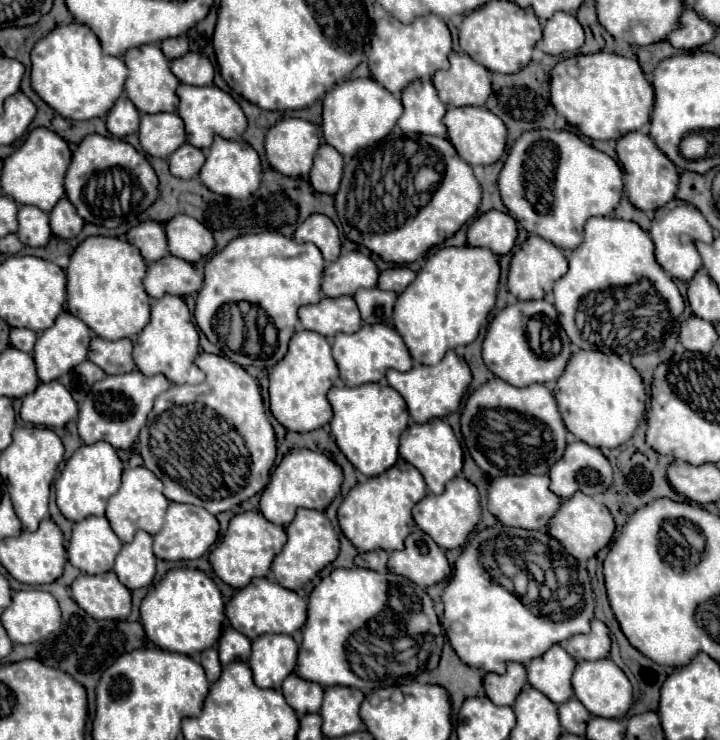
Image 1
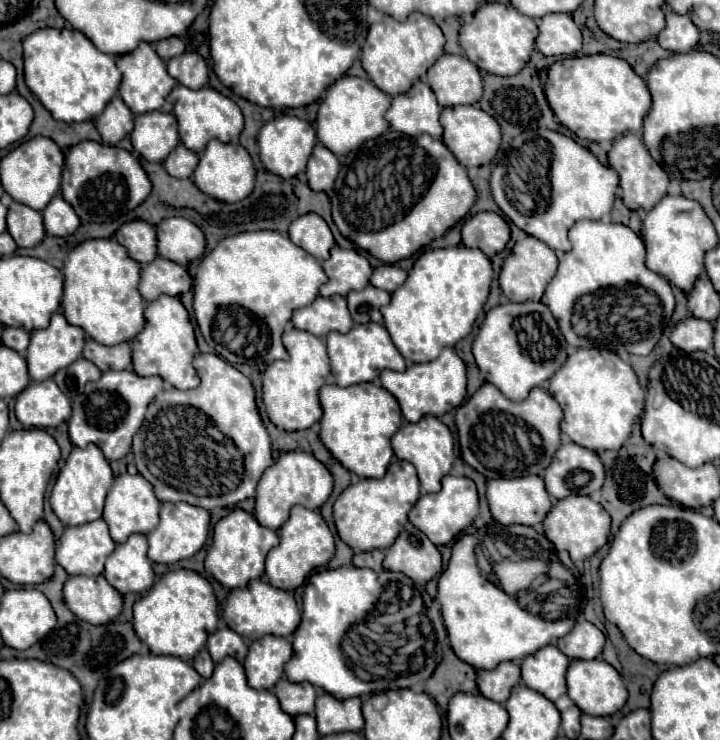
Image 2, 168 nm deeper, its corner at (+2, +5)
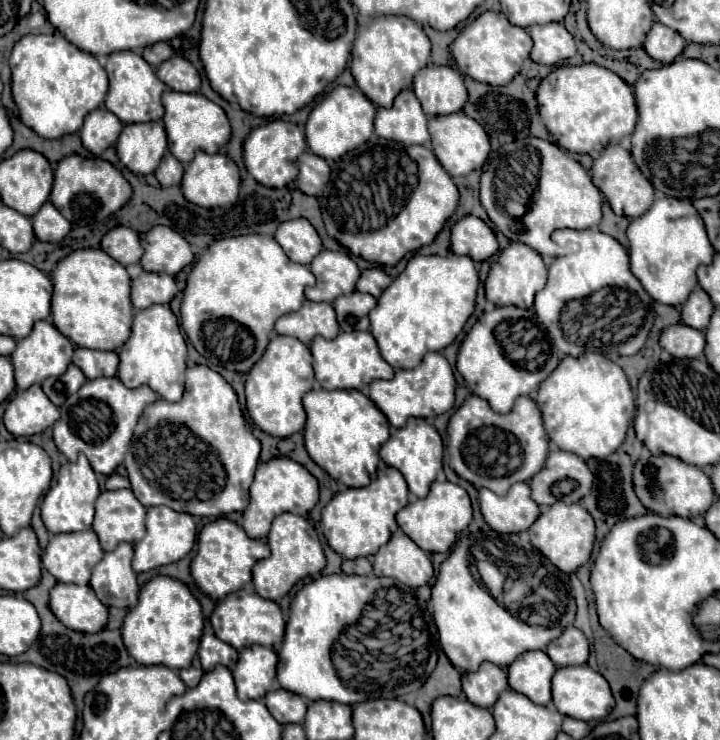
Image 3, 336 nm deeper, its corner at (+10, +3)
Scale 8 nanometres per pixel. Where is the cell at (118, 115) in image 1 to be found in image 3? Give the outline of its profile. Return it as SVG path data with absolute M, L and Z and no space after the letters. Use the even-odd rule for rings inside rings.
M98 107L90 113L90 117L86 117L80 129L80 139L84 147L88 147L94 155L100 155L106 147L116 143L120 131L122 131L122 121L106 107Z

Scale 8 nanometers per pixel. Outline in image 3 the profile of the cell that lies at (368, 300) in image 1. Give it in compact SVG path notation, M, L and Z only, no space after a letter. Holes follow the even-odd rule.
M354 291L350 295L342 295L334 301L336 317L342 331L368 331L370 321L368 313L376 307L376 299L368 293Z

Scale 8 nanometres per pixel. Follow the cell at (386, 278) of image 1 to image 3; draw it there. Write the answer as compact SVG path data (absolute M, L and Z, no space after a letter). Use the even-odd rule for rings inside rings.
M374 267L374 269L366 269L362 271L360 279L358 279L358 285L356 289L362 291L362 293L370 293L372 297L380 297L382 291L392 283L392 279L388 277L388 273L384 273L382 269Z

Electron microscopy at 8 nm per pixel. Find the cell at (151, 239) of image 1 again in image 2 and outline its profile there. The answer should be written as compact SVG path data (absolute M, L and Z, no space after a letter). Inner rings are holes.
M128 221L124 223L114 239L118 243L122 243L122 247L126 247L130 259L138 261L140 265L146 265L146 263L152 263L158 255L156 251L156 229L154 225L146 223L146 221Z

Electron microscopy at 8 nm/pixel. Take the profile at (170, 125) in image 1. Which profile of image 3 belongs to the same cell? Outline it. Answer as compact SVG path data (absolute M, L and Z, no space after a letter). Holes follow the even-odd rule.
M162 121L126 123L116 143L120 161L138 175L152 173L160 165L166 147L168 141Z

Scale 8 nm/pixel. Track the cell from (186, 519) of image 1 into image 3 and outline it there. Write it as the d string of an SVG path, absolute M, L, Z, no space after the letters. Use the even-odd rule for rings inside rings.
M164 505L150 507L148 515L146 515L146 537L134 545L136 553L132 559L132 567L136 573L142 573L142 571L150 571L160 565L176 563L192 551L194 541L196 541L196 525L194 525L192 515L178 513L178 511L164 507Z

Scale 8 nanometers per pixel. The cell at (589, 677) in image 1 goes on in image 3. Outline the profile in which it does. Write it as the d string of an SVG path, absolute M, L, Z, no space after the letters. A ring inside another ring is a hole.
M576 665L576 667L558 667L552 677L552 699L556 709L562 715L582 719L582 721L602 721L610 715L616 701L612 697L608 681L588 665Z

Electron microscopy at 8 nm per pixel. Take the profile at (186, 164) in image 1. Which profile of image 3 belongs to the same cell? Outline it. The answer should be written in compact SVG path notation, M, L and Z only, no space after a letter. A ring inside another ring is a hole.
M166 153L166 155L162 157L160 167L156 169L156 179L160 181L160 185L162 185L162 187L180 185L182 175L184 175L184 165L182 165L172 153Z

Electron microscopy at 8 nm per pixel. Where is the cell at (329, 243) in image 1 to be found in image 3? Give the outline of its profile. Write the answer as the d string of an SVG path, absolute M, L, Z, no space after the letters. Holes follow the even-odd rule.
M290 219L280 223L276 241L286 249L286 255L292 261L302 265L308 265L322 251L322 241L308 219Z

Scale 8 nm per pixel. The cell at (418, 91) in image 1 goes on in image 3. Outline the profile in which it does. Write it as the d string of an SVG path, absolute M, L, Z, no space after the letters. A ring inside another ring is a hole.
M406 89L394 99L394 105L390 109L382 109L382 107L378 109L376 119L374 119L374 129L376 129L378 137L386 137L386 139L392 139L392 141L398 141L398 143L404 143L404 145L418 143L418 145L428 147L430 145L430 133L428 133L426 123L428 123L428 117L420 107L418 97L414 95L412 89Z

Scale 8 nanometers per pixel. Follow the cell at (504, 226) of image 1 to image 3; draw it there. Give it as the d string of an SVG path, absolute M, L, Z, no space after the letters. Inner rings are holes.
M466 215L452 227L452 253L468 255L474 261L484 261L498 251L494 231L474 215Z

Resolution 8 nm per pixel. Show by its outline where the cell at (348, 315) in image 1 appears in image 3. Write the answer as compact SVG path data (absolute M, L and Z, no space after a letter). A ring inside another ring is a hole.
M306 299L298 311L276 321L276 331L280 335L296 337L308 345L316 335L334 339L338 335L338 321L330 303L314 303Z

